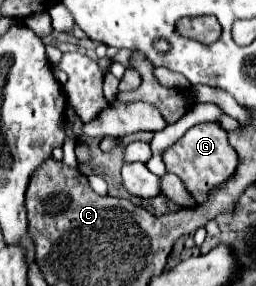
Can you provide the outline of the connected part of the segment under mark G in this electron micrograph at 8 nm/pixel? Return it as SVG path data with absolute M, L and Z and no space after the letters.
M200 123L186 131L186 135L166 149L164 163L168 173L178 175L184 185L190 189L194 199L202 203L208 197L208 191L220 183L224 183L238 165L238 155L228 143L228 133L222 129L220 123Z

